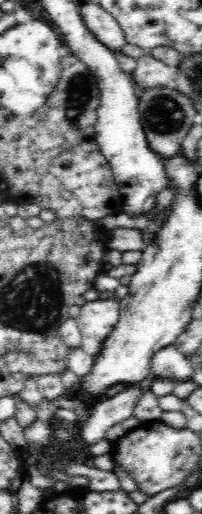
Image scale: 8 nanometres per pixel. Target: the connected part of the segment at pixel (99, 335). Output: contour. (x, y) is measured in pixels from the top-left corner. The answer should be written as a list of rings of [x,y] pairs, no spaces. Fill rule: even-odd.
[[[98,298],[80,306],[76,321],[82,336],[81,349],[86,354],[95,357],[101,352],[103,342],[117,324],[119,315],[120,304],[115,299]]]

